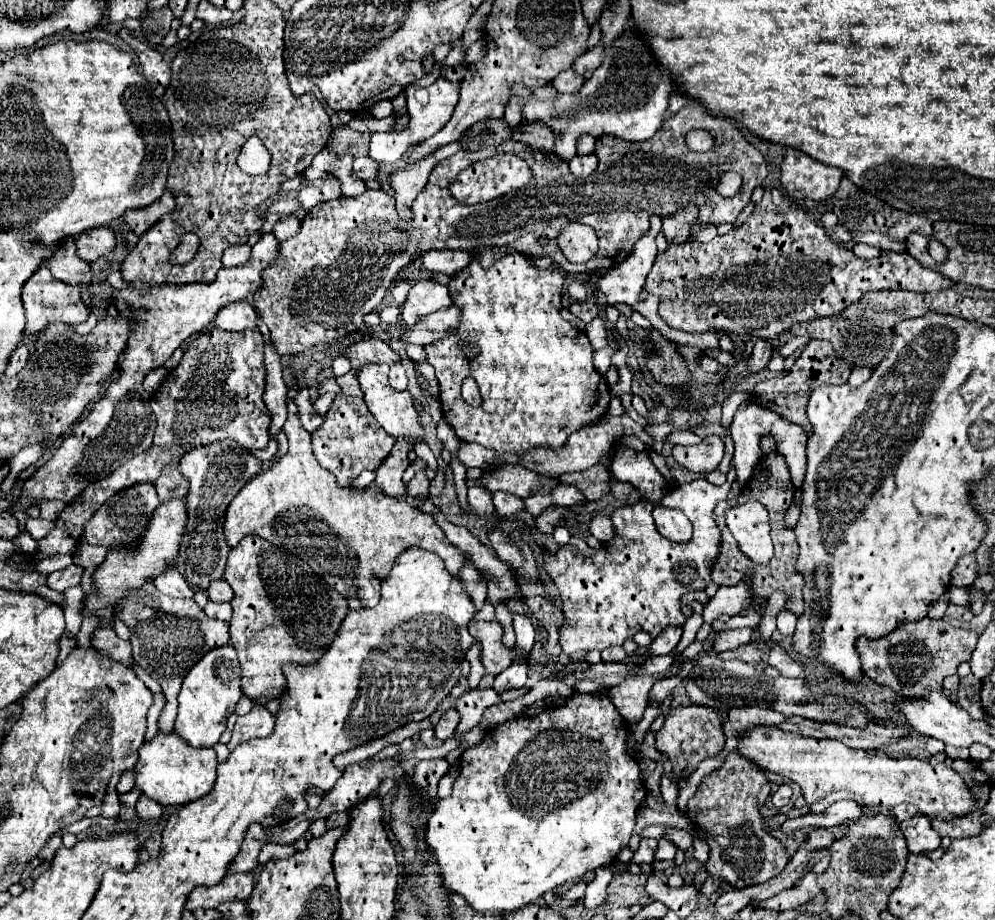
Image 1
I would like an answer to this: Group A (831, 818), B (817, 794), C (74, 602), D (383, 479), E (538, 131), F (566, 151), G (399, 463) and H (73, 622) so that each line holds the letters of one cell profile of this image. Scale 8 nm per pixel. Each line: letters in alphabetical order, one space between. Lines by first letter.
A
B
C H
D G
E
F

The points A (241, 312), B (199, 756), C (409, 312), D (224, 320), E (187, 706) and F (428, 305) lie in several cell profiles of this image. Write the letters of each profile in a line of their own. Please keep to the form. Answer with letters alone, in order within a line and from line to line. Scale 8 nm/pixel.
A D
B
C F
E

